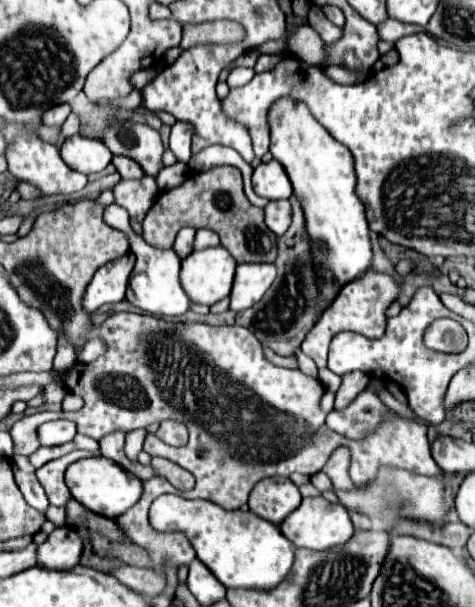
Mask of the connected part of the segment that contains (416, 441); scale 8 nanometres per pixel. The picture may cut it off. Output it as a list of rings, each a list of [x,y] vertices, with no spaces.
[[[113,313],[113,315],[107,317],[101,325],[91,323],[91,325],[87,327],[85,335],[79,337],[79,341],[75,343],[75,353],[79,355],[79,353],[83,351],[85,343],[91,341],[91,339],[95,339],[95,337],[99,337],[99,339],[105,341],[107,351],[105,351],[101,357],[97,357],[95,361],[83,363],[83,367],[77,367],[79,361],[75,361],[75,365],[71,365],[71,367],[63,373],[63,385],[67,387],[67,391],[79,395],[79,397],[85,401],[83,409],[79,409],[77,413],[73,413],[73,421],[77,423],[77,433],[87,435],[87,437],[93,437],[95,441],[101,441],[101,439],[103,439],[105,435],[109,435],[109,433],[115,433],[115,431],[133,431],[133,429],[137,429],[137,427],[149,427],[149,425],[161,423],[161,421],[165,421],[165,419],[181,421],[181,423],[185,423],[187,429],[189,429],[189,443],[187,443],[187,447],[169,447],[169,445],[165,445],[165,443],[159,443],[159,441],[155,439],[155,435],[151,435],[149,439],[145,439],[143,449],[145,449],[149,455],[165,457],[165,459],[169,459],[169,461],[181,465],[183,469],[189,469],[189,471],[195,475],[195,481],[197,481],[195,487],[193,487],[191,491],[177,491],[177,489],[165,478],[154,477],[151,480],[142,482],[143,497],[141,497],[141,501],[139,501],[133,509],[129,509],[129,513],[123,513],[121,517],[115,519],[115,521],[121,525],[121,529],[125,529],[127,537],[129,537],[133,543],[137,543],[137,545],[141,545],[141,547],[145,547],[145,549],[149,551],[149,557],[151,557],[149,569],[153,569],[153,571],[155,571],[157,575],[161,575],[161,577],[165,577],[165,565],[171,563],[171,565],[175,565],[175,567],[179,569],[179,567],[183,567],[183,565],[189,565],[189,563],[195,559],[195,551],[193,551],[191,543],[183,533],[157,533],[153,527],[149,527],[149,521],[147,521],[149,505],[153,503],[155,497],[159,497],[159,495],[163,495],[163,493],[181,495],[181,497],[185,497],[185,499],[207,499],[207,501],[219,503],[219,507],[223,507],[223,509],[239,509],[239,507],[243,507],[243,505],[247,503],[249,491],[253,489],[253,485],[255,485],[257,481],[261,481],[261,479],[265,479],[265,477],[275,477],[275,475],[279,475],[279,477],[289,477],[291,473],[303,473],[303,475],[309,475],[309,477],[311,477],[311,475],[319,473],[319,471],[325,467],[325,463],[327,463],[327,459],[331,457],[331,453],[333,453],[337,447],[341,447],[341,445],[347,447],[347,449],[351,451],[351,467],[349,467],[349,475],[351,475],[351,481],[353,481],[353,485],[355,485],[357,489],[369,487],[369,485],[375,481],[379,467],[397,467],[397,469],[407,469],[407,471],[411,471],[411,473],[425,475],[425,477],[443,477],[443,471],[437,467],[437,463],[435,463],[433,457],[431,457],[431,447],[429,447],[429,441],[427,441],[427,427],[425,427],[425,425],[419,425],[419,423],[415,423],[415,421],[407,421],[407,419],[395,415],[393,419],[385,421],[383,427],[381,427],[375,435],[369,435],[369,437],[363,439],[363,441],[349,441],[349,439],[343,439],[343,437],[337,435],[337,433],[327,431],[327,429],[325,429],[325,413],[319,409],[319,399],[321,399],[321,395],[325,393],[323,385],[321,385],[317,379],[311,379],[311,377],[303,375],[299,369],[283,369],[283,367],[277,367],[277,365],[269,363],[269,361],[263,357],[263,349],[261,349],[261,343],[257,341],[257,337],[255,337],[249,329],[245,329],[245,327],[241,327],[241,325],[221,325],[221,327],[215,327],[215,325],[207,325],[207,323],[175,323],[175,321],[163,321],[163,319],[157,319],[157,317],[153,317],[153,315],[139,315],[139,313]]]

